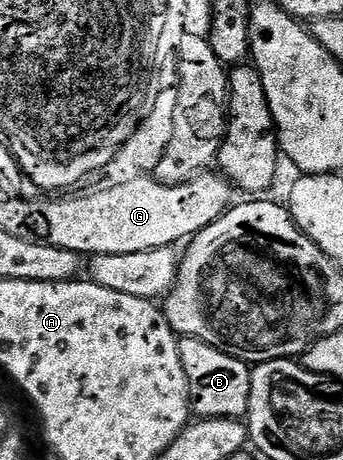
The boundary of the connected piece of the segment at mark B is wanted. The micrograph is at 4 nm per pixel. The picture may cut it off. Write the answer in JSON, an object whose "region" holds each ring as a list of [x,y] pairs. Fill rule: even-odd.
{"region":[[[178,339],[179,358],[189,383],[189,403],[192,411],[201,418],[227,416],[241,418],[249,411],[251,398],[251,368],[234,356],[220,352],[198,340]]]}

